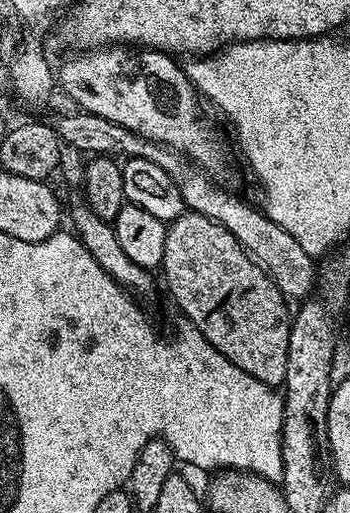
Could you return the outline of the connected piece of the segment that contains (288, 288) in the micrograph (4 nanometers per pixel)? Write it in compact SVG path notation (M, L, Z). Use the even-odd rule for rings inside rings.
M73 111L66 113L59 121L56 121L58 138L62 140L63 146L75 149L78 153L85 155L97 155L100 157L112 157L115 159L129 159L139 157L148 159L148 163L156 163L172 183L176 183L176 191L180 191L183 206L191 213L199 213L216 223L220 223L232 235L236 235L238 242L243 245L247 253L258 262L265 273L276 283L276 287L282 296L287 299L306 299L315 292L316 289L316 261L272 219L268 219L261 208L248 205L241 201L234 194L229 193L222 185L217 185L213 181L211 174L203 169L201 165L185 157L183 153L178 153L174 149L168 148L155 141L144 139L136 135L136 131L128 131L120 123L112 123L112 119L104 119L100 115Z

